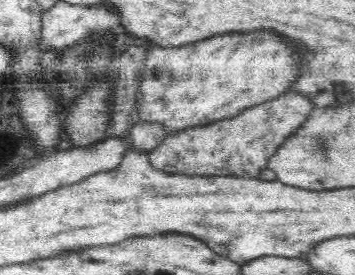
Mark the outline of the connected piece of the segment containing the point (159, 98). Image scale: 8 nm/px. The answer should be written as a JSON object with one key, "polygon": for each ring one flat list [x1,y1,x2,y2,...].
{"polygon":[[265,35,265,37,217,37,217,39,209,39,197,44,171,49,150,46,145,54,141,83,139,83,137,93,135,93,135,113,133,114,135,124,160,127,167,136,175,136,176,134,187,132,188,129,192,129,193,127,205,127,205,125,229,120,245,112,247,109,276,99,288,92,289,87,293,85,293,81,289,77,293,77,293,69,289,69,289,53,285,53,285,45,281,45,281,41,273,41,273,37,269,37,269,35]]}

